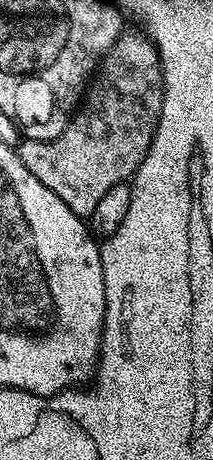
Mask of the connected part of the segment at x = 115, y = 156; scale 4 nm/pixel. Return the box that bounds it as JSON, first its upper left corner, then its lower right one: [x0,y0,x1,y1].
[16,33,162,217]

